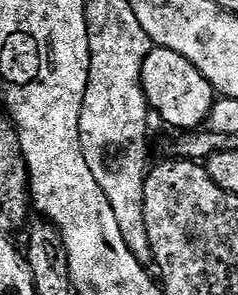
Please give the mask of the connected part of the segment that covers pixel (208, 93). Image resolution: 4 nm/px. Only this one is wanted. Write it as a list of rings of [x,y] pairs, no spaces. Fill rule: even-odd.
[[[154,47],[147,54],[143,62],[143,74],[141,85],[145,96],[149,100],[149,107],[157,112],[173,128],[185,128],[181,130],[197,130],[208,121],[209,112],[215,103],[215,93],[212,86],[199,74],[183,54],[175,54],[175,50]]]

